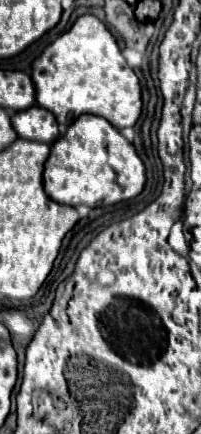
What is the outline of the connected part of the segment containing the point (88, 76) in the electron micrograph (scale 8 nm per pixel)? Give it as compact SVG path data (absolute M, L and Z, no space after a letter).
M79 16L77 22L71 26L71 30L67 30L65 34L61 34L55 42L51 42L31 64L31 80L35 84L35 100L39 106L43 106L45 110L49 110L57 124L67 128L75 118L79 118L81 114L95 114L105 118L107 122L111 122L117 130L133 126L141 114L141 88L139 88L139 80L133 72L133 68L125 62L121 48L117 46L113 34L105 28L105 24L91 16Z

